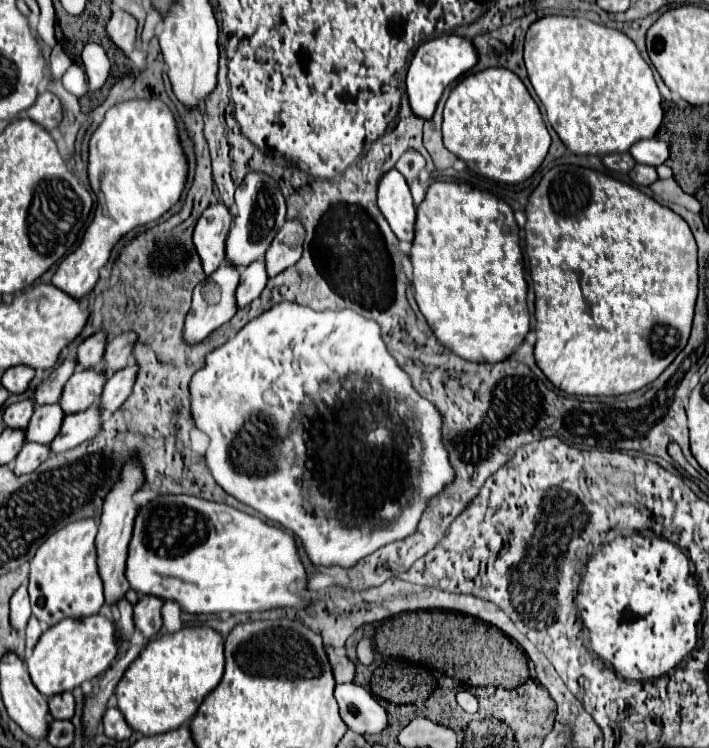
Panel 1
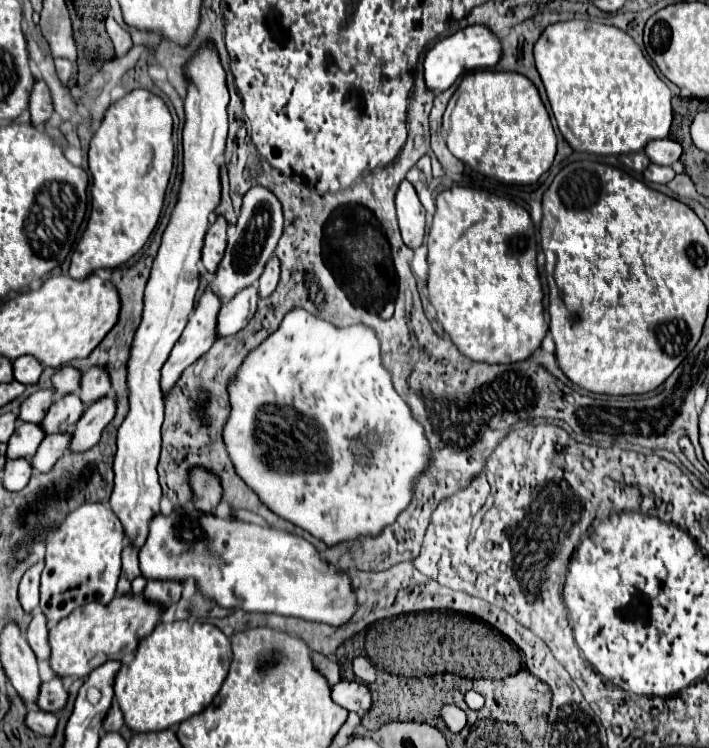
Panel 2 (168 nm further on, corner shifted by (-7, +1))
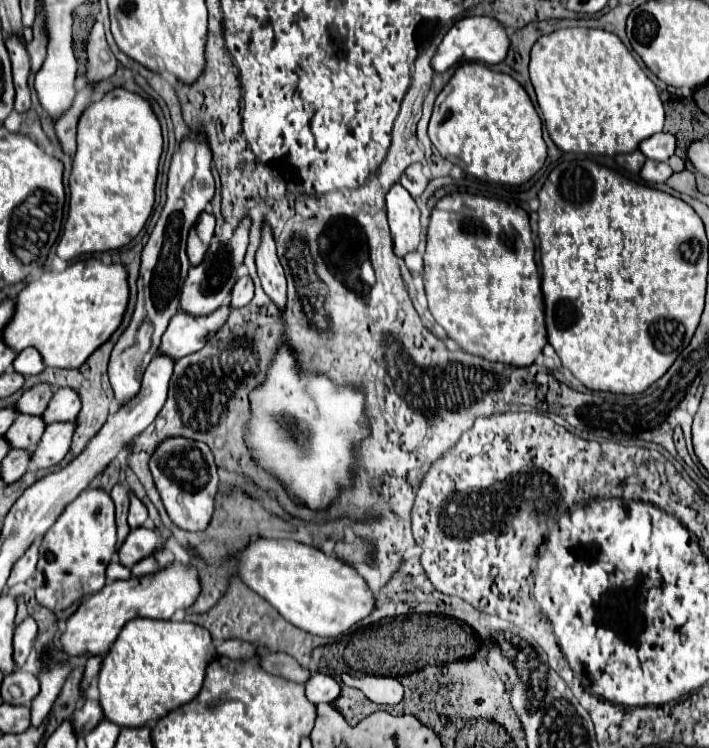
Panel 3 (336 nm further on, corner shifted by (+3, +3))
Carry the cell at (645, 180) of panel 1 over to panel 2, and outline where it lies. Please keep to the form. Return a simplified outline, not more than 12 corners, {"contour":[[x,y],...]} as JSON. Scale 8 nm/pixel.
{"contour":[[650,164],[644,178],[656,184],[668,184],[674,170],[668,166]]}

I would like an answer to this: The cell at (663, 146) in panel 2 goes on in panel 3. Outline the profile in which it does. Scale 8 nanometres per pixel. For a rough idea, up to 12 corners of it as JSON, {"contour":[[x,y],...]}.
{"contour":[[660,132],[646,138],[640,150],[650,160],[666,162],[676,138]]}

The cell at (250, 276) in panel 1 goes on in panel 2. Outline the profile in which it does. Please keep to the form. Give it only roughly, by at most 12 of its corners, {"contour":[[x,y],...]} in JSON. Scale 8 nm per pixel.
{"contour":[[244,288],[216,318],[216,338],[242,330],[254,316],[256,288]]}

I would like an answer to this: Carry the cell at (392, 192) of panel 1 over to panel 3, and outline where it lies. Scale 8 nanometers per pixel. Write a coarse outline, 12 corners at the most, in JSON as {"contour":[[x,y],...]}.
{"contour":[[400,182],[386,194],[394,252],[420,244],[420,210]]}

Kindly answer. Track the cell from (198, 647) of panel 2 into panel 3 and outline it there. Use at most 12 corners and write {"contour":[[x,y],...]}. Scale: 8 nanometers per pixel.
{"contour":[[130,620],[98,674],[106,720],[138,728],[202,690],[198,624]]}

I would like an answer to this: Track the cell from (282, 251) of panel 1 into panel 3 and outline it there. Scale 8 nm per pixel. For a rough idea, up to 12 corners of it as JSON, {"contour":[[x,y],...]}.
{"contour":[[246,274],[234,284],[230,306],[246,306],[254,298],[254,282]]}

